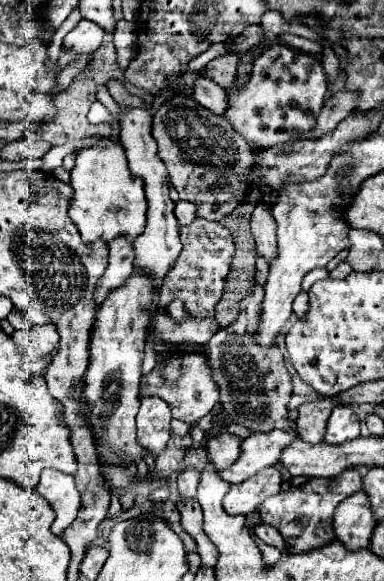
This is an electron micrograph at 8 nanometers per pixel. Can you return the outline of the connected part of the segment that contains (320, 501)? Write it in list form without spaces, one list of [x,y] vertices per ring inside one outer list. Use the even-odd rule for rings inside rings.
[[[347,469],[347,471],[339,473],[337,479],[329,479],[329,485],[327,483],[321,485],[319,481],[309,481],[309,483],[301,485],[301,493],[299,493],[301,503],[293,489],[287,493],[279,493],[277,497],[269,497],[259,507],[261,521],[267,525],[273,525],[275,529],[281,531],[289,553],[309,553],[309,549],[319,549],[321,545],[329,545],[329,541],[335,539],[333,527],[331,527],[333,513],[345,497],[349,497],[357,491],[361,491],[361,475],[357,469]]]

